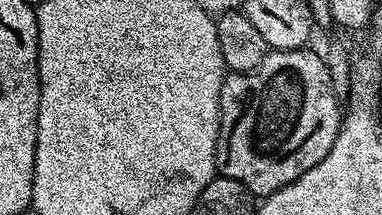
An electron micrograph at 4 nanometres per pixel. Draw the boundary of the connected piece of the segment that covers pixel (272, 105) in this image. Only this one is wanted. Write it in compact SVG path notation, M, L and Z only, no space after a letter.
M305 47L287 48L285 50L267 51L264 62L260 66L253 68L251 72L230 72L220 86L220 130L218 131L218 141L216 142L216 162L218 163L218 172L221 175L232 178L240 182L253 194L255 198L265 198L271 196L276 190L296 182L300 174L312 170L328 150L332 150L332 142L336 142L338 137L338 128L342 125L343 109L340 107L340 100L333 93L332 81L328 74L328 67L313 52Z

